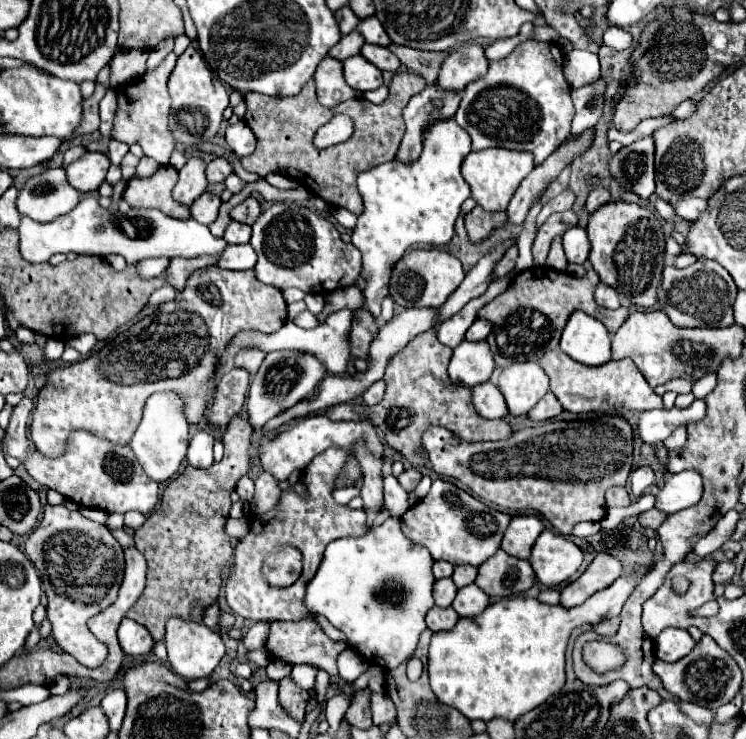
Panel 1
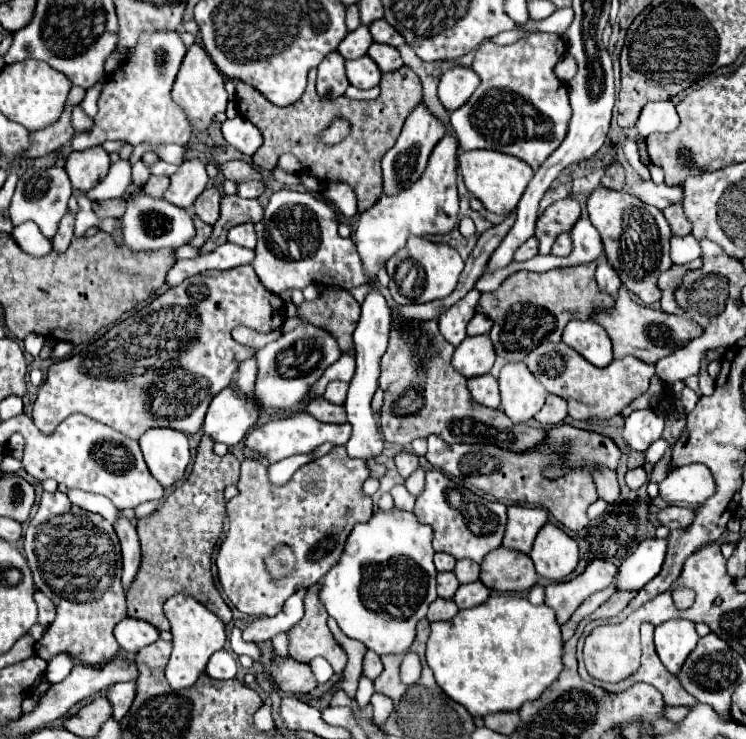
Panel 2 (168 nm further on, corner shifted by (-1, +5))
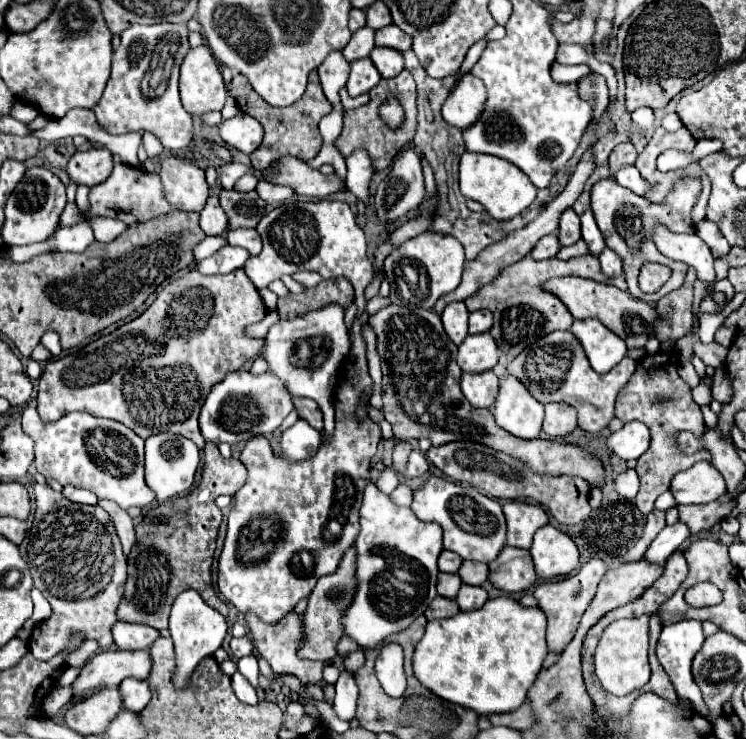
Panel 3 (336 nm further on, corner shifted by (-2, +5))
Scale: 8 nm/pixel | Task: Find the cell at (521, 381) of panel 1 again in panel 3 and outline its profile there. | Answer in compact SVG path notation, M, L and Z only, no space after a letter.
M505 376L501 380L501 386L499 386L499 396L497 396L497 402L495 402L495 408L493 408L493 416L503 430L509 430L517 438L529 440L529 438L537 438L539 432L541 432L543 404L539 404L539 400L535 400L531 396L531 392L523 386L521 380L517 380L513 376Z

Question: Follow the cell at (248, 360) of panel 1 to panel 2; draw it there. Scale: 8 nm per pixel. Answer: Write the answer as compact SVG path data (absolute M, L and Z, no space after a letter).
M236 326L236 328L232 330L232 338L234 338L236 342L240 342L240 344L244 344L244 346L250 346L250 348L254 348L254 350L264 348L268 342L280 338L280 334L282 334L282 328L270 330L270 332L258 332L258 330L250 330L250 328L246 328L246 326Z

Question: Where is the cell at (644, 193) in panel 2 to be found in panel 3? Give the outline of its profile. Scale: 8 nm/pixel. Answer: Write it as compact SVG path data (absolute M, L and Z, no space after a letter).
M625 166L625 170L619 170L619 176L615 176L615 180L639 196L645 196L649 192L649 182L639 176L639 170L635 166Z

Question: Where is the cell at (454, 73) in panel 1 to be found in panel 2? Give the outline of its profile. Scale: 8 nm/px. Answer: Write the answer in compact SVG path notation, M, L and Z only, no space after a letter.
M452 68L440 78L438 98L446 110L458 110L458 106L464 106L468 102L478 84L480 78L472 68Z

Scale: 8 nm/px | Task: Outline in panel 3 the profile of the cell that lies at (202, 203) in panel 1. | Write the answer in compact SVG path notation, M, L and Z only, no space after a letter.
M209 196L205 208L201 210L201 228L209 236L221 236L227 228L227 216L219 206L217 196Z

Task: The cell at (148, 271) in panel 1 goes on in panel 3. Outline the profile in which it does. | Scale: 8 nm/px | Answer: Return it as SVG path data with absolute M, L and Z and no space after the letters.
M207 236L205 240L201 240L201 242L193 248L193 256L195 256L195 260L203 260L203 258L215 254L215 252L217 252L221 246L225 246L225 244L227 244L227 240L225 240L223 236Z

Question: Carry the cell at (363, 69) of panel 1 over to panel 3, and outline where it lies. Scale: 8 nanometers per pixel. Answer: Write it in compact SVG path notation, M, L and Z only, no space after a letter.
M361 58L351 62L351 76L347 80L347 90L351 96L359 96L369 92L379 80L381 80L381 74L373 66L371 58Z

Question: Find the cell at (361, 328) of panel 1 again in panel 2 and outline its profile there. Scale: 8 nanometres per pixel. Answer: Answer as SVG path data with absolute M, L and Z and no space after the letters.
M326 286L316 300L304 300L298 306L298 318L328 330L338 340L342 352L354 350L352 332L360 318L360 304L348 290Z

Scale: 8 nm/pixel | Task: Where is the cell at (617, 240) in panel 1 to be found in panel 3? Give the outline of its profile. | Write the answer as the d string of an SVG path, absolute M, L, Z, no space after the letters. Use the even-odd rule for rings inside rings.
M607 178L607 180L599 180L593 190L591 190L591 210L595 214L595 220L597 220L597 226L599 230L603 230L603 236L605 236L605 242L607 246L617 252L623 260L623 272L625 272L625 278L627 278L627 284L629 284L629 294L633 298L639 298L639 300L645 300L649 304L655 304L659 298L663 298L665 294L677 290L679 286L683 286L685 282L685 274L687 274L687 264L681 264L681 262L673 262L669 258L665 258L657 248L655 248L655 242L653 242L653 228L657 224L661 226L667 226L671 232L693 232L695 226L691 222L691 208L693 204L697 202L697 196L701 192L701 182L697 178L689 178L685 180L685 186L679 184L675 186L675 190L667 196L667 200L663 204L653 204L649 202L647 198L643 196L637 196L633 194L631 190L619 186L613 178ZM645 262L661 262L661 264L667 264L672 270L670 279L663 285L663 287L655 294L645 294L641 288L639 288L639 270Z

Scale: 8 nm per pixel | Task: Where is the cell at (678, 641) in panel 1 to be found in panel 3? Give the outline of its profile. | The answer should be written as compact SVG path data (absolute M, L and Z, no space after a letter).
M681 620L681 622L675 622L675 624L663 626L659 642L657 642L657 658L659 658L661 666L663 666L663 670L669 674L679 698L687 698L693 704L693 710L697 714L707 716L707 706L703 702L701 690L699 690L699 686L695 684L695 680L691 676L691 660L699 652L703 640L705 640L705 636L703 636L699 620Z

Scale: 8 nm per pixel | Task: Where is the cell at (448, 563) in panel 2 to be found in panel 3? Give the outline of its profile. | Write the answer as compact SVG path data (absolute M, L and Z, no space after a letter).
M443 550L441 556L439 556L439 570L441 572L457 572L459 566L461 566L461 558L455 554L455 552L447 552Z

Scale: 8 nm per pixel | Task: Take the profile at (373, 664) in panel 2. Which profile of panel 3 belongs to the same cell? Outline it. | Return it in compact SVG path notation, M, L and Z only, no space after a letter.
M357 650L357 652L351 652L347 658L345 658L345 668L349 674L357 674L359 668L365 666L365 652L363 650Z

